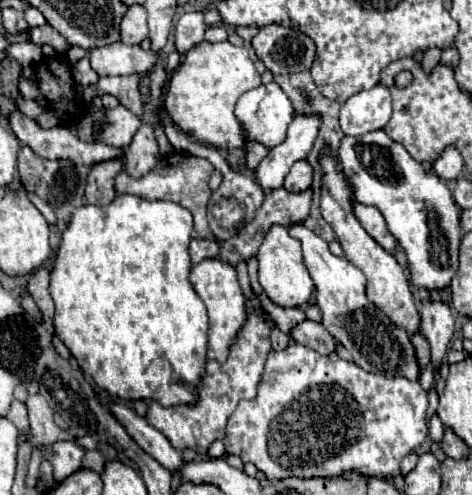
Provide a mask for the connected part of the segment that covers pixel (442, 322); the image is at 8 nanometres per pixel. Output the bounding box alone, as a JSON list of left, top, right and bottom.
[419,301,455,369]

